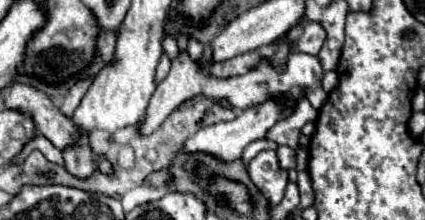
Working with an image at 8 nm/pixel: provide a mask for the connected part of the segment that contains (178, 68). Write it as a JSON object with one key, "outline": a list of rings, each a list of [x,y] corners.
{"outline":[[[187,52],[179,54],[173,64],[171,64],[171,72],[169,76],[157,86],[157,90],[153,92],[145,118],[141,122],[139,132],[141,134],[153,134],[163,120],[185,100],[189,98],[197,98],[197,96],[205,96],[205,98],[213,98],[213,100],[225,100],[233,110],[247,110],[251,106],[263,104],[267,100],[275,100],[277,104],[289,104],[293,110],[297,106],[297,102],[301,98],[307,98],[311,102],[313,108],[321,108],[323,102],[327,100],[327,92],[321,86],[323,80],[323,68],[317,56],[311,54],[303,54],[303,52],[293,52],[287,56],[285,66],[275,66],[271,60],[263,58],[255,68],[251,68],[247,74],[243,76],[229,76],[229,78],[215,78],[211,76],[203,66],[197,66],[197,62],[193,62]]]}

